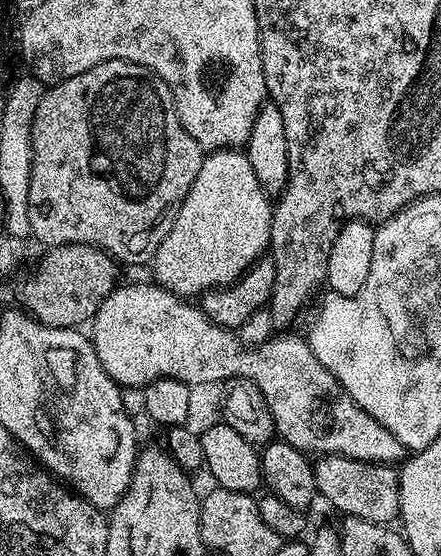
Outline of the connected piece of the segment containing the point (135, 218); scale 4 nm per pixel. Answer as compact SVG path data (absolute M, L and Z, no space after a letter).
M106 60L94 64L76 76L60 80L44 91L41 102L37 106L37 114L33 118L31 131L33 146L33 166L29 178L29 226L31 236L39 239L43 246L58 246L60 244L91 244L102 248L104 252L114 256L116 261L127 264L143 264L152 259L157 246L169 234L177 214L181 210L181 202L189 194L193 182L197 178L197 170L201 170L205 150L181 126L179 115L175 109L175 99L171 96L171 88L160 76L155 76L140 64L130 64L124 60Z

